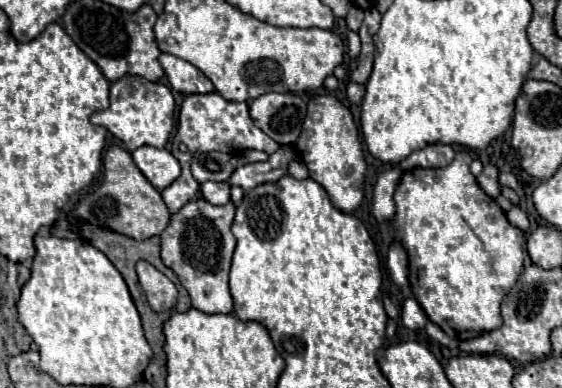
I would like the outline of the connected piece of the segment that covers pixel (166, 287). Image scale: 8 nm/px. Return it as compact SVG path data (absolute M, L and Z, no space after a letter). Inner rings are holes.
M145 260L137 263L136 272L152 311L164 313L176 305L178 289L166 275L162 275L158 269Z

